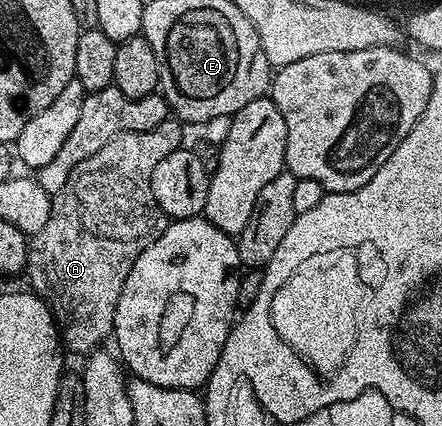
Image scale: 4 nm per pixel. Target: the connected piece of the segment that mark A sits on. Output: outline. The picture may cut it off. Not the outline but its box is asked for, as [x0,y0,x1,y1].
[27,117,182,357]

